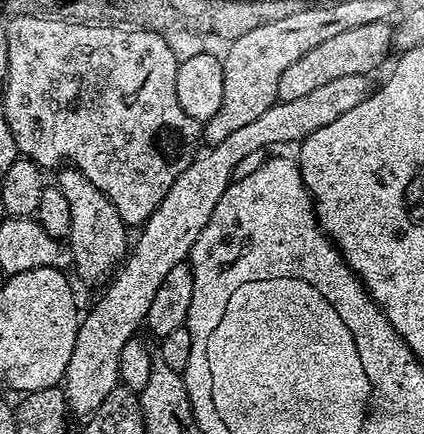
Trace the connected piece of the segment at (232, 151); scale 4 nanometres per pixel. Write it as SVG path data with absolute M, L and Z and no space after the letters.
M347 74L347 78L334 78L332 82L327 82L324 86L311 90L311 94L307 94L303 98L275 103L267 110L263 110L263 114L259 114L259 118L255 118L255 122L250 122L248 126L243 126L241 129L227 134L227 138L223 138L223 142L212 145L208 150L205 150L209 152L202 151L193 163L187 166L187 170L183 170L183 174L173 183L171 190L163 198L163 202L159 202L159 206L153 211L151 218L146 220L140 229L140 232L142 231L141 237L138 240L136 237L131 248L131 255L112 277L108 285L110 288L106 290L105 296L98 298L97 305L86 316L84 313L83 319L77 325L75 350L71 350L71 362L67 362L63 381L65 399L68 400L70 409L76 415L78 412L81 418L88 417L97 409L99 402L103 402L103 398L107 398L107 394L111 394L111 390L118 387L121 378L119 354L123 350L123 346L127 346L127 342L138 335L137 327L142 327L145 324L147 310L151 310L151 298L155 298L155 293L159 291L163 278L167 278L167 273L174 266L188 261L189 251L195 246L199 234L203 234L203 226L207 226L207 218L211 218L211 210L215 210L219 198L223 198L223 194L234 181L235 166L247 157L247 154L268 149L268 144L294 143L293 145L296 145L298 142L306 140L311 134L315 134L315 130L323 130L323 126L335 122L335 118L339 118L339 114L347 114L347 110L354 109L355 106L359 106L359 102L367 99L375 88L375 84L369 80L372 79L368 75Z

